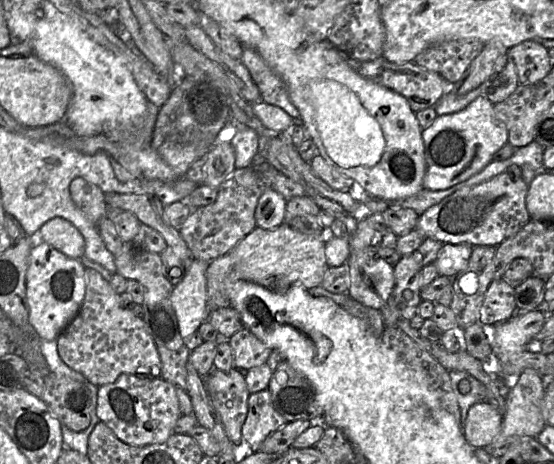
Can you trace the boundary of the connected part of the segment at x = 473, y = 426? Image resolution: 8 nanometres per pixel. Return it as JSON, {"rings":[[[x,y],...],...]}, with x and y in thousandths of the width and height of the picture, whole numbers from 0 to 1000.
{"rings":[[[881,864],[852,873],[836,916],[836,933],[854,966],[879,963],[904,929],[908,890]]]}

